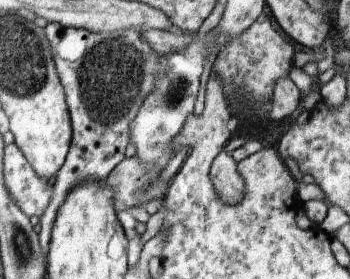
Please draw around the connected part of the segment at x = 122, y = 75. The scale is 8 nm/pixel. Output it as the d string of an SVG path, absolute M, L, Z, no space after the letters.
M48 23L44 28L51 46L52 58L65 92L65 101L71 118L71 143L64 164L55 176L51 202L39 218L36 227L39 244L43 253L47 254L51 228L58 209L74 189L82 181L104 181L105 178L125 159L124 152L131 140L131 122L136 118L145 98L154 90L155 75L159 70L161 54L156 52L143 37L140 30L126 29L109 33L93 33L89 30Z

